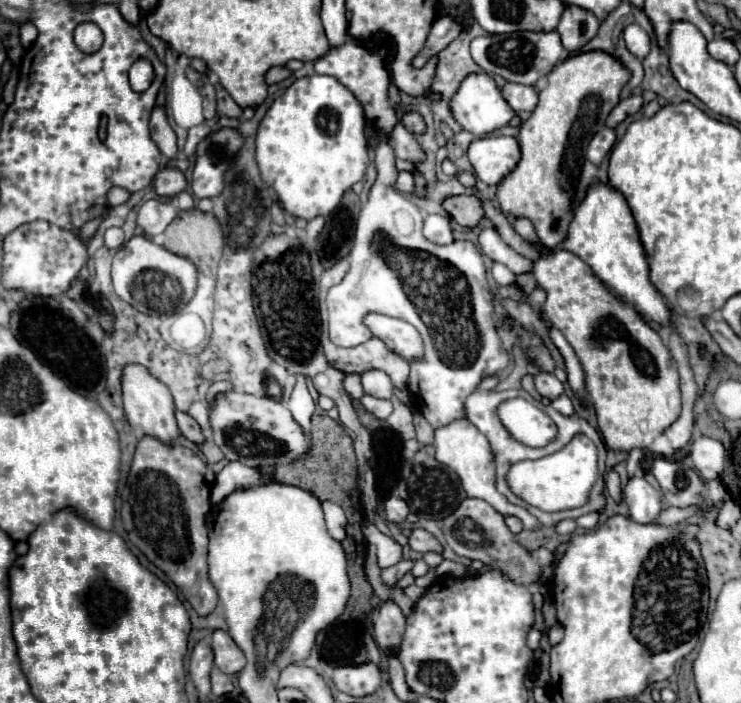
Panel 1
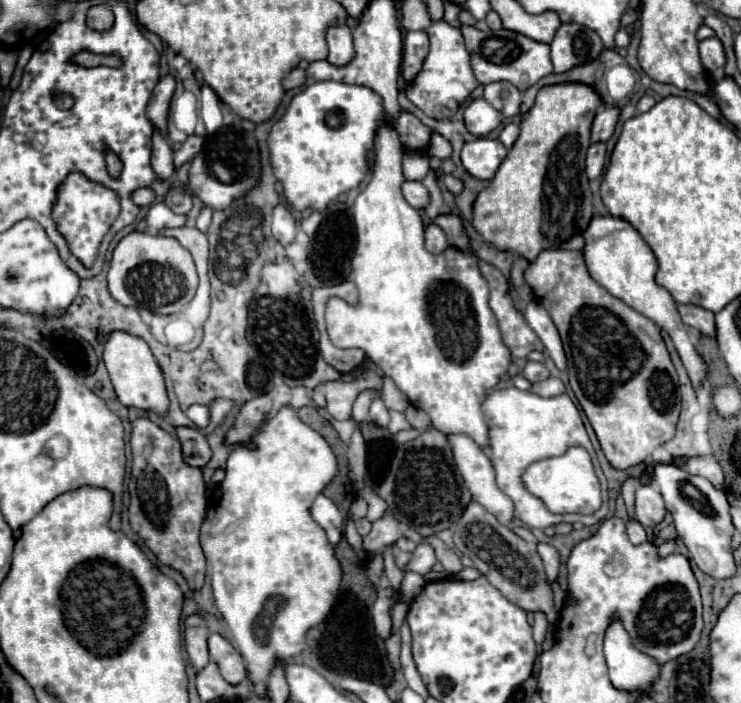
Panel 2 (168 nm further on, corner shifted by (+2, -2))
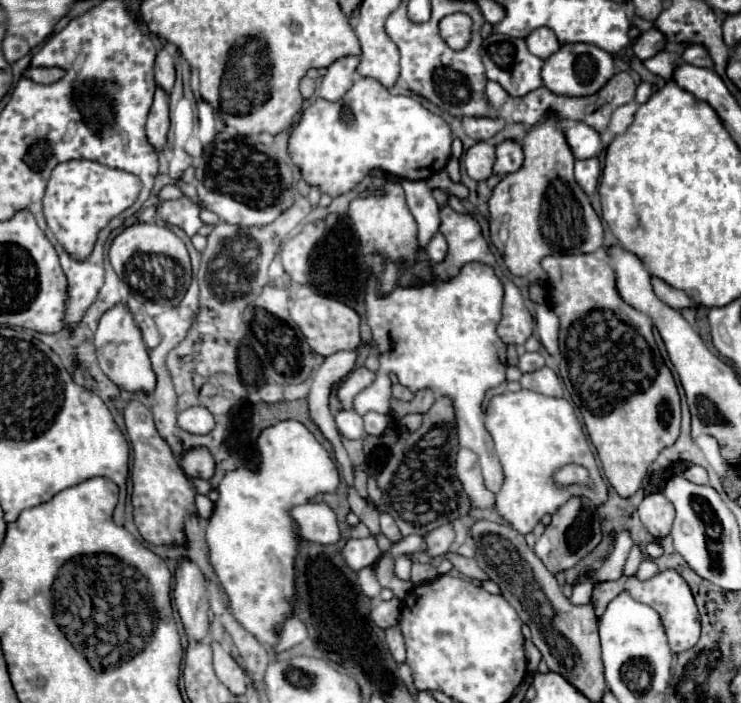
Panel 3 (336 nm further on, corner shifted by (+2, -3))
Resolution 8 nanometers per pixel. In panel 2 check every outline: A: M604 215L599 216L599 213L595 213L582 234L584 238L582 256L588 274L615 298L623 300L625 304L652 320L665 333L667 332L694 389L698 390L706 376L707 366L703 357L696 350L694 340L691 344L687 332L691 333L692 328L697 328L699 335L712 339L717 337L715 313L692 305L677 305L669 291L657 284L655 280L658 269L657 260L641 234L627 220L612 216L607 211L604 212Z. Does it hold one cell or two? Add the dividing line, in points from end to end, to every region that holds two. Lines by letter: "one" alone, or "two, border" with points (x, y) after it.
A: two, border (678, 305), (677, 310), (680, 319), (689, 330)

